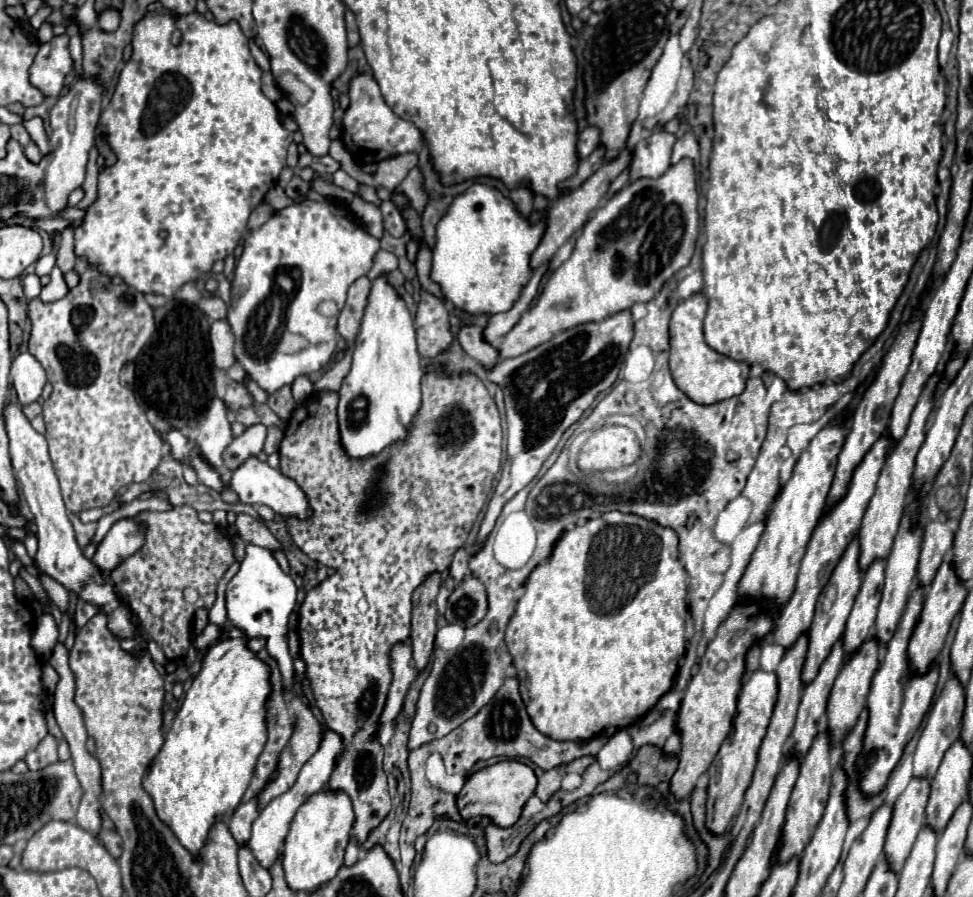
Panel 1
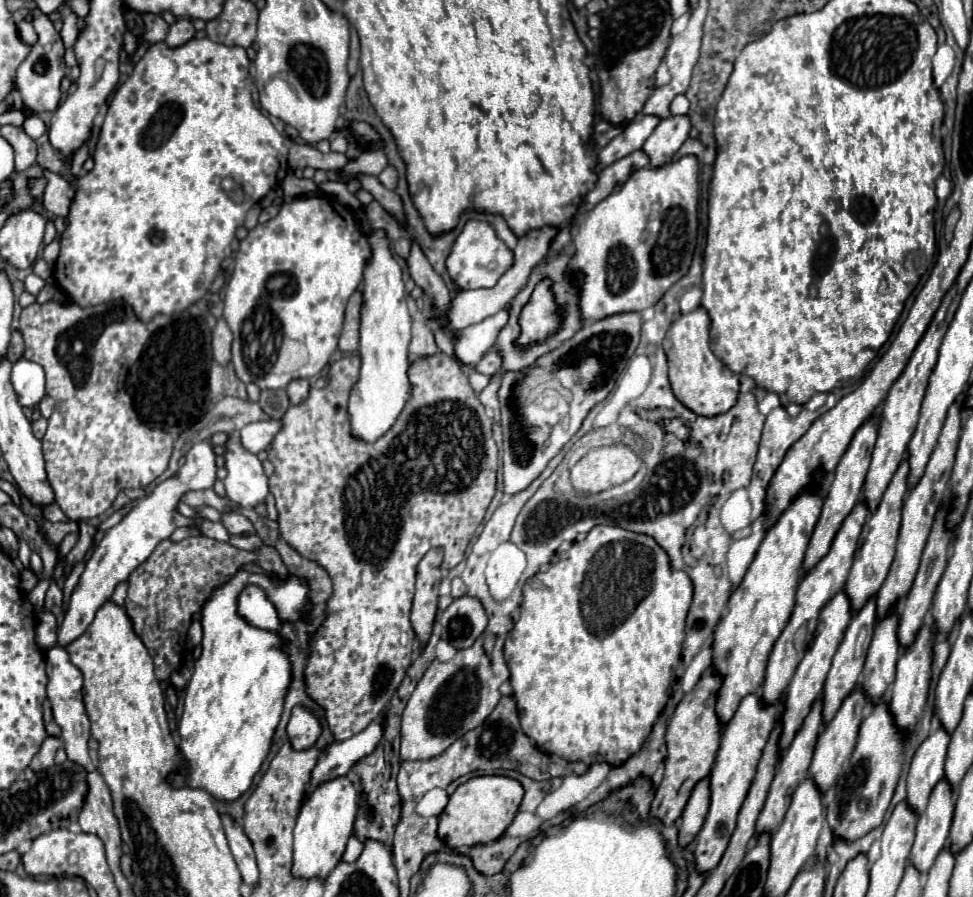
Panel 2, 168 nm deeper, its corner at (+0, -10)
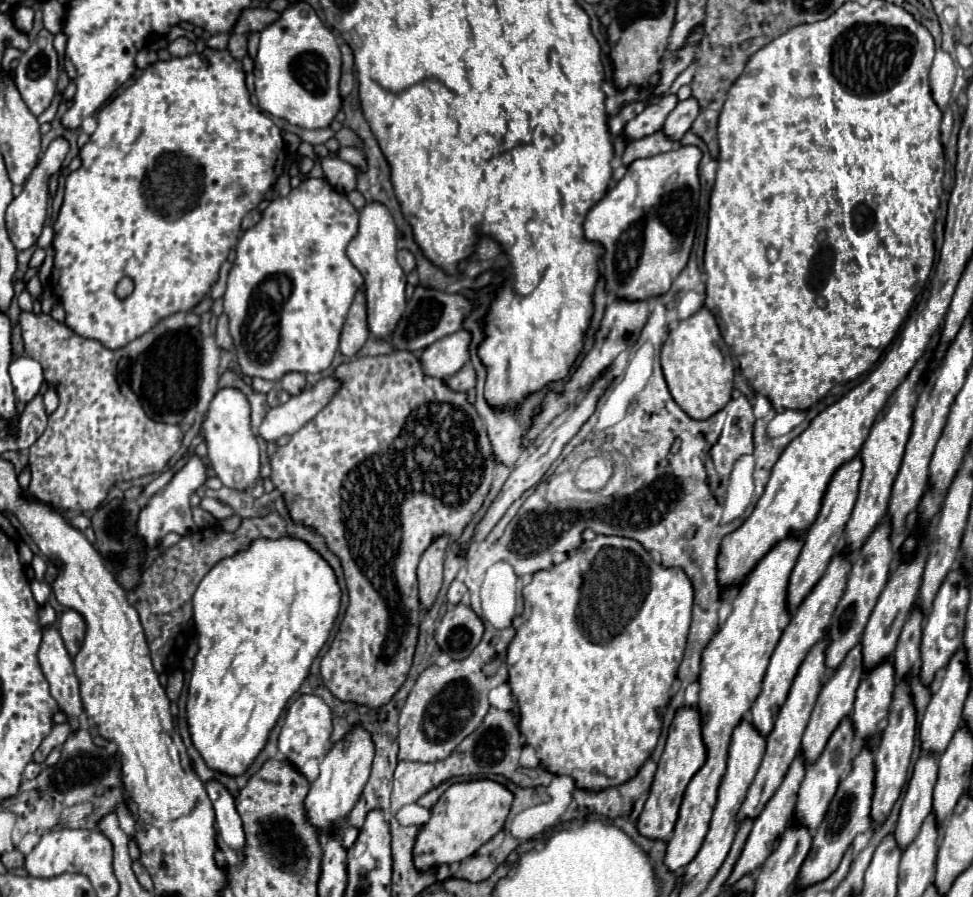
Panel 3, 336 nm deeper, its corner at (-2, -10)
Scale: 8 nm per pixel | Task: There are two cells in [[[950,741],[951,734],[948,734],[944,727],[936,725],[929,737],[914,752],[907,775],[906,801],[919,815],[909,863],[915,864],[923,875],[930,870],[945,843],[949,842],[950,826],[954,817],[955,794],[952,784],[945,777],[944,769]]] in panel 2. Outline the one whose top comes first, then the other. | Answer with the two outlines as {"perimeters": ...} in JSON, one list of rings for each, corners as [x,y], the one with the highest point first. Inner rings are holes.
{"perimeters":[[[[936,725],[929,737],[913,754],[907,775],[906,801],[920,816],[926,809],[930,795],[938,781],[945,777],[945,762],[951,734]]],[[[946,777],[940,779],[930,795],[926,809],[918,818],[909,863],[915,864],[923,875],[930,870],[945,843],[949,842],[955,806],[953,791]]]]}

